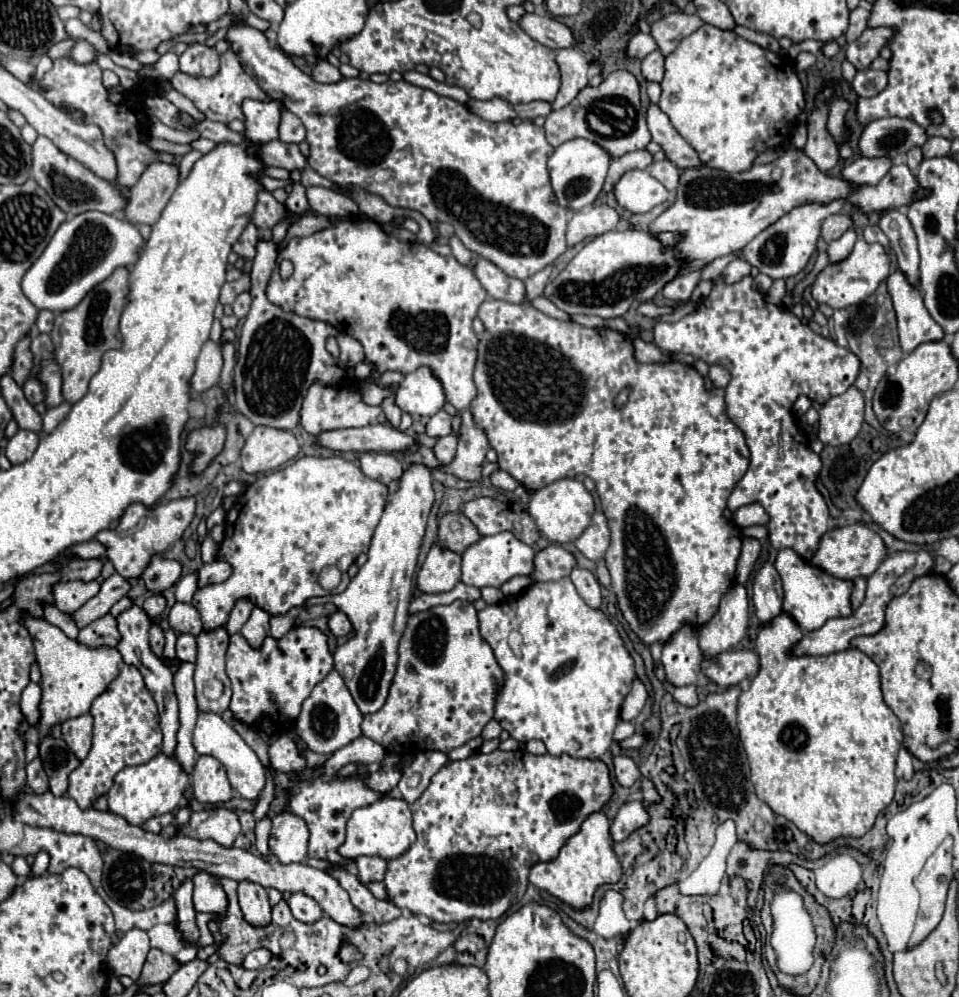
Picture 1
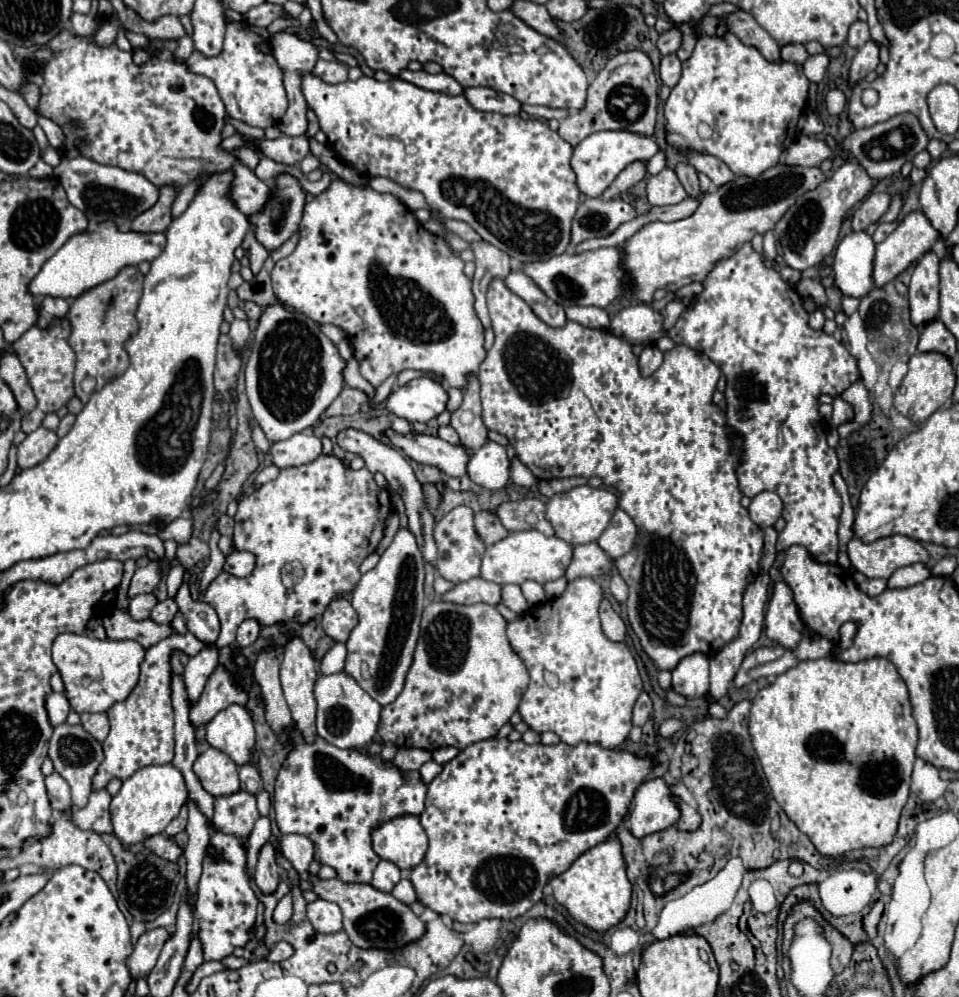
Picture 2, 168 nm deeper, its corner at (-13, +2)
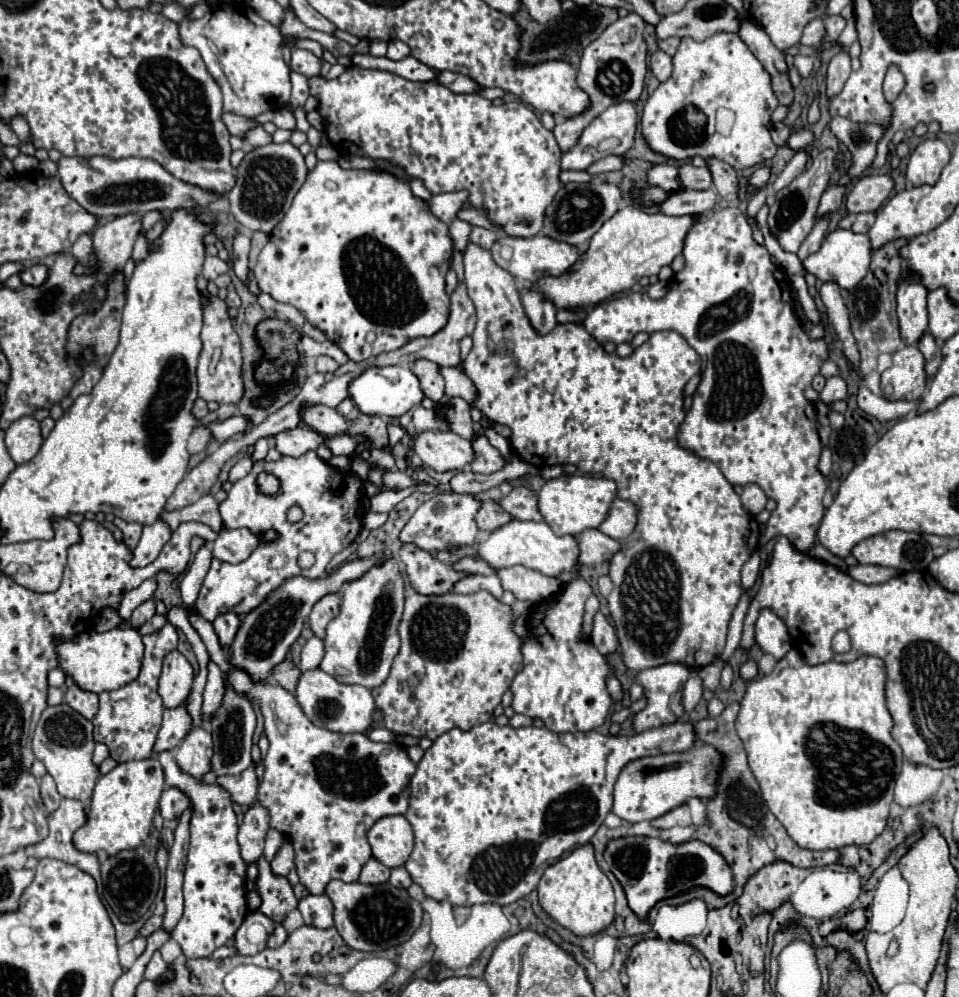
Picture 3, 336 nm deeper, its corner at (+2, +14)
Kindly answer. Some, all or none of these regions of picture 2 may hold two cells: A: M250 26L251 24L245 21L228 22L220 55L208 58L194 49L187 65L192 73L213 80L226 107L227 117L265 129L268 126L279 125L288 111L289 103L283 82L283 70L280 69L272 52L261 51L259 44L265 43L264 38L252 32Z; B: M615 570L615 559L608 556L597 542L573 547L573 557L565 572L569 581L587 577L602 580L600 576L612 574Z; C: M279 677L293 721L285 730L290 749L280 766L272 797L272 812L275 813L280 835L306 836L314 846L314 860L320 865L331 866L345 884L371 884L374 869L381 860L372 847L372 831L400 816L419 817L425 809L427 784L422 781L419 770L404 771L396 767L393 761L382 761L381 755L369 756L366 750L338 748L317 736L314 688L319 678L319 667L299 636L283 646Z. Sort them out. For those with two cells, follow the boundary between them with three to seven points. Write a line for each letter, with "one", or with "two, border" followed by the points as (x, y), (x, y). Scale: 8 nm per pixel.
A: one
B: one
C: two, border (293, 723), (308, 741), (311, 741), (316, 734)

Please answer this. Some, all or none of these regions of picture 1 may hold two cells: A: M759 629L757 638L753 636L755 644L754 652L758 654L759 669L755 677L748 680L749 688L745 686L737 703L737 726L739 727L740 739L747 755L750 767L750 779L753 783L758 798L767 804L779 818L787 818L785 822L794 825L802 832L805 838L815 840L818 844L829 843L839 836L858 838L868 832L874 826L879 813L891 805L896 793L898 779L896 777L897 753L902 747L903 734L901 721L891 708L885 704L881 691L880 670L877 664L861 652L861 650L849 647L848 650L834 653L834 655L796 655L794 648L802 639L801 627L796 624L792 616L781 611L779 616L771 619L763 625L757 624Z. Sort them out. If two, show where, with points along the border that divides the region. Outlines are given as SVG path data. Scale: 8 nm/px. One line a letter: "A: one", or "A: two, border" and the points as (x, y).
A: one

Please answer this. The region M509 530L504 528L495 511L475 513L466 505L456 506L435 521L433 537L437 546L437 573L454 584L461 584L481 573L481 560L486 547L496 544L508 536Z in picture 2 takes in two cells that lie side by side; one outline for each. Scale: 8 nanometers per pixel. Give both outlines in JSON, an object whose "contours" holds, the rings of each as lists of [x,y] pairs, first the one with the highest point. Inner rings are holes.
{"contours":[[[[466,505],[456,506],[435,521],[433,537],[437,546],[437,573],[454,584],[461,584],[481,573],[481,560],[486,553],[486,544],[475,528],[475,512]]],[[[495,511],[475,513],[475,528],[486,547],[496,544],[509,534],[509,530],[504,528]]]]}

